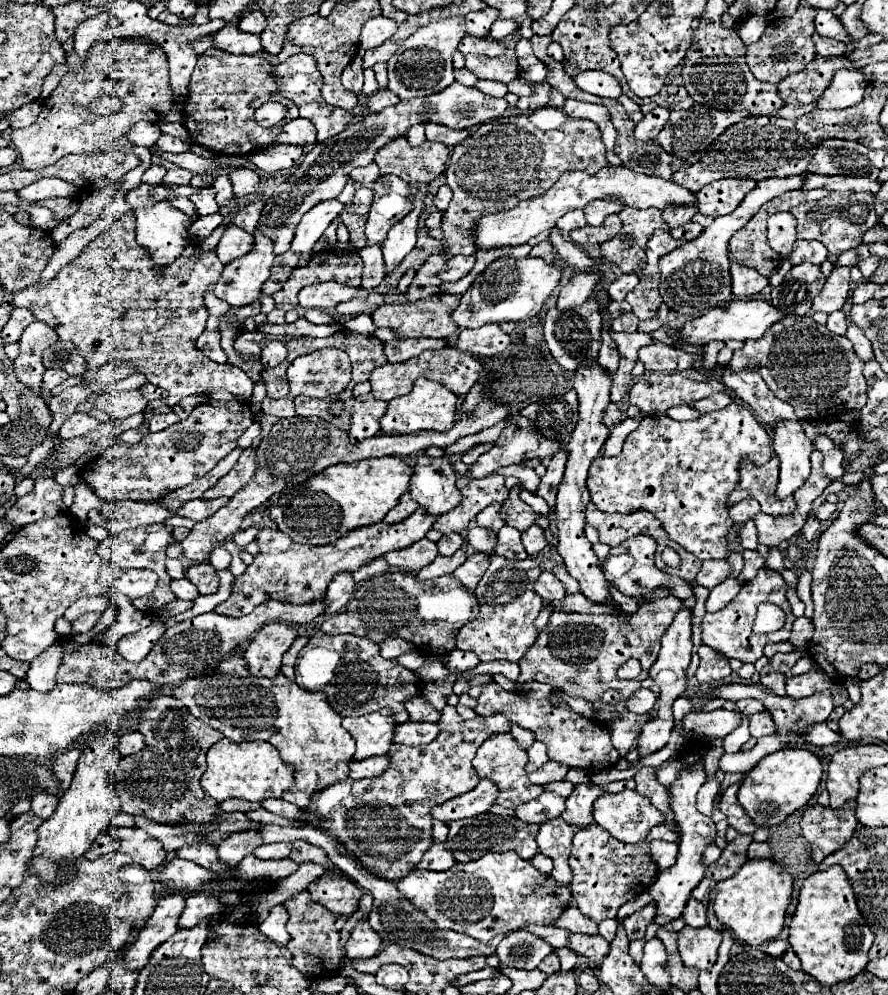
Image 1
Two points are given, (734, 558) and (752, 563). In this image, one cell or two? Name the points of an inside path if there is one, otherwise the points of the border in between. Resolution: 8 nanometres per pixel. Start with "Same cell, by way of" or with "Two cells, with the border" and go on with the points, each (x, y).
Two cells, with the border (738, 578), (738, 575), (740, 575), (740, 571), (742, 571), (742, 569), (744, 568), (744, 552)

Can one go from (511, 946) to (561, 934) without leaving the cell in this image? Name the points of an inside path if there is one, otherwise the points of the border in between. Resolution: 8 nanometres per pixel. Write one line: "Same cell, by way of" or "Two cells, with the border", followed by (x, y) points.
Two cells, with the border (521, 930), (539, 937), (545, 941), (545, 944), (550, 945), (555, 950)

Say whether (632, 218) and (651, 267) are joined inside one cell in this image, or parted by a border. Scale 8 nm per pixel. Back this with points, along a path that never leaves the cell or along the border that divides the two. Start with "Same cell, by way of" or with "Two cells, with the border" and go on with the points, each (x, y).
Two cells, with the border (642, 271), (642, 269), (644, 269), (645, 267), (645, 262), (647, 262), (646, 249), (648, 241), (651, 240), (655, 232), (659, 230), (669, 230)

